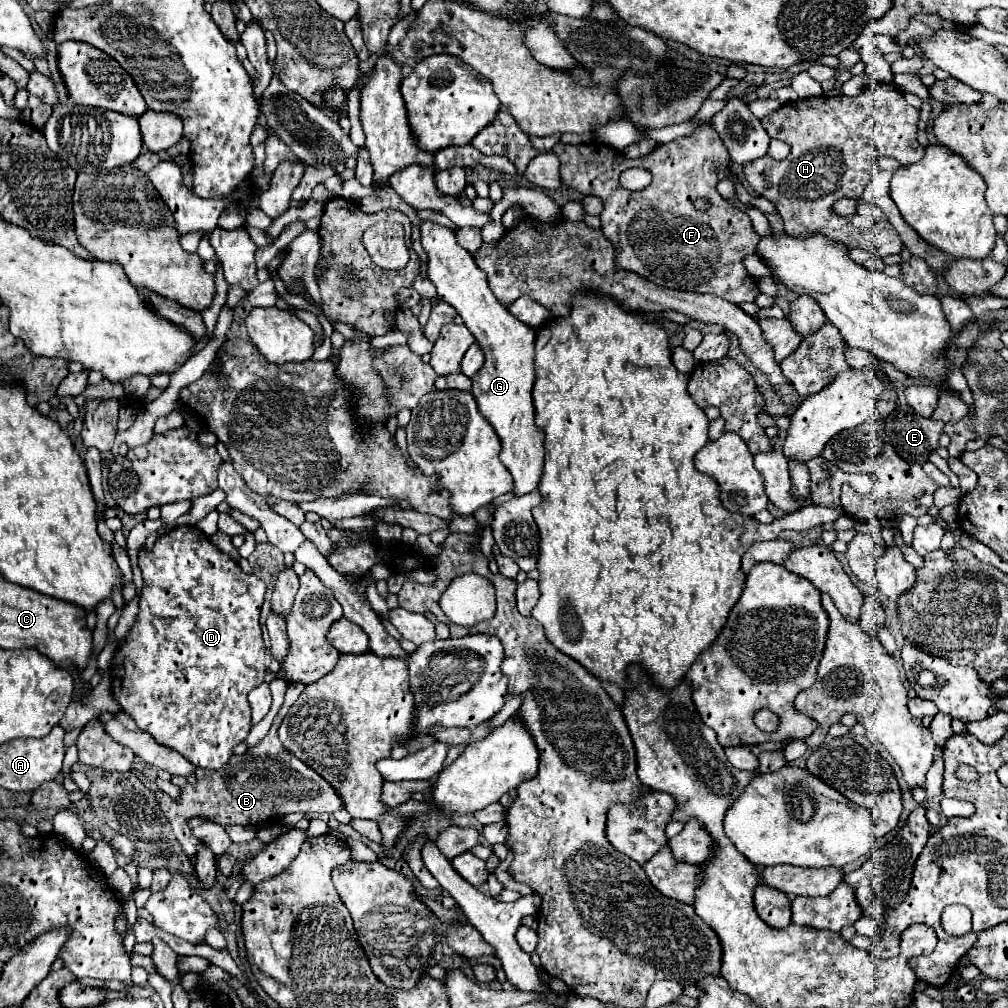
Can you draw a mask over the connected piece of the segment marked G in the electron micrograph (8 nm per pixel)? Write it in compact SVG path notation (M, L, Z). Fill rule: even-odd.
M424 221L420 231L422 247L428 253L428 277L436 285L438 299L456 309L484 351L486 361L472 377L472 395L480 413L500 437L500 461L514 477L514 493L526 495L538 487L544 461L544 435L534 425L532 405L536 331L512 317L512 313L508 313L508 309L498 303L488 287L486 273L474 263L472 255L456 243L452 229Z

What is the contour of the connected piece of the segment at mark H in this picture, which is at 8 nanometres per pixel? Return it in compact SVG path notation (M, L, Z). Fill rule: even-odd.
M894 83L868 85L856 97L808 97L782 105L778 111L762 119L764 129L772 139L790 145L790 153L782 161L760 157L742 165L750 187L772 201L784 219L784 229L790 235L824 233L832 241L846 243L848 249L864 249L876 257L886 257L902 251L902 239L888 223L878 205L862 201L862 191L876 169L876 157L888 155L902 165L916 163L924 155L924 147L916 141L920 109L906 103L904 93ZM850 197L858 201L856 213L838 217L832 213L832 203Z

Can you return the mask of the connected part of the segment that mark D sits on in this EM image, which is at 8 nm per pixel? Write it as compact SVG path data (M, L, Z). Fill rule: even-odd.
M190 525L176 527L174 531L168 531L166 535L158 537L150 551L138 553L138 563L140 563L140 569L142 569L142 575L144 575L144 589L142 589L142 597L140 597L140 613L136 617L134 627L128 631L126 641L114 653L112 667L110 667L112 695L120 703L120 707L136 721L136 725L142 731L150 733L160 745L166 745L166 747L178 751L196 767L220 769L222 765L228 763L228 759L232 757L232 749L238 743L244 741L244 737L248 735L248 731L252 727L248 693L264 681L264 673L266 673L266 649L264 649L262 631L260 631L260 625L258 625L260 607L262 607L262 601L264 601L264 595L266 595L266 583L262 579L258 579L256 575L246 575L230 555L216 549L204 533L200 533L198 529L194 529Z

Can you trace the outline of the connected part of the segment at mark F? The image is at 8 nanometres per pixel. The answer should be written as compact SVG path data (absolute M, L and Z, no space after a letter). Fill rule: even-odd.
M710 123L700 125L692 135L680 137L672 143L658 147L654 153L642 159L628 159L618 149L604 145L604 143L582 143L582 145L564 145L556 143L552 153L560 159L560 177L566 187L580 191L582 195L600 197L604 209L600 213L604 237L614 245L616 253L616 267L624 271L632 271L656 285L664 285L670 289L684 289L696 293L710 293L722 297L730 303L744 303L754 301L760 293L756 287L754 277L744 269L742 259L756 249L758 233L754 231L750 217L740 211L738 207L730 205L722 199L716 191L718 177L714 173L714 165L726 167L730 157L720 141L718 133L712 129ZM640 167L652 173L652 183L644 191L626 191L620 187L618 177L624 169ZM696 199L706 199L710 207L706 211L698 211L694 207Z

